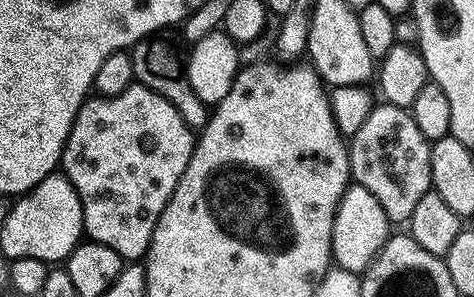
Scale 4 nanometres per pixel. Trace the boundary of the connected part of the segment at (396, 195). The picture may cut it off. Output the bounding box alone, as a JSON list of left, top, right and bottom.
[347,102,432,224]

